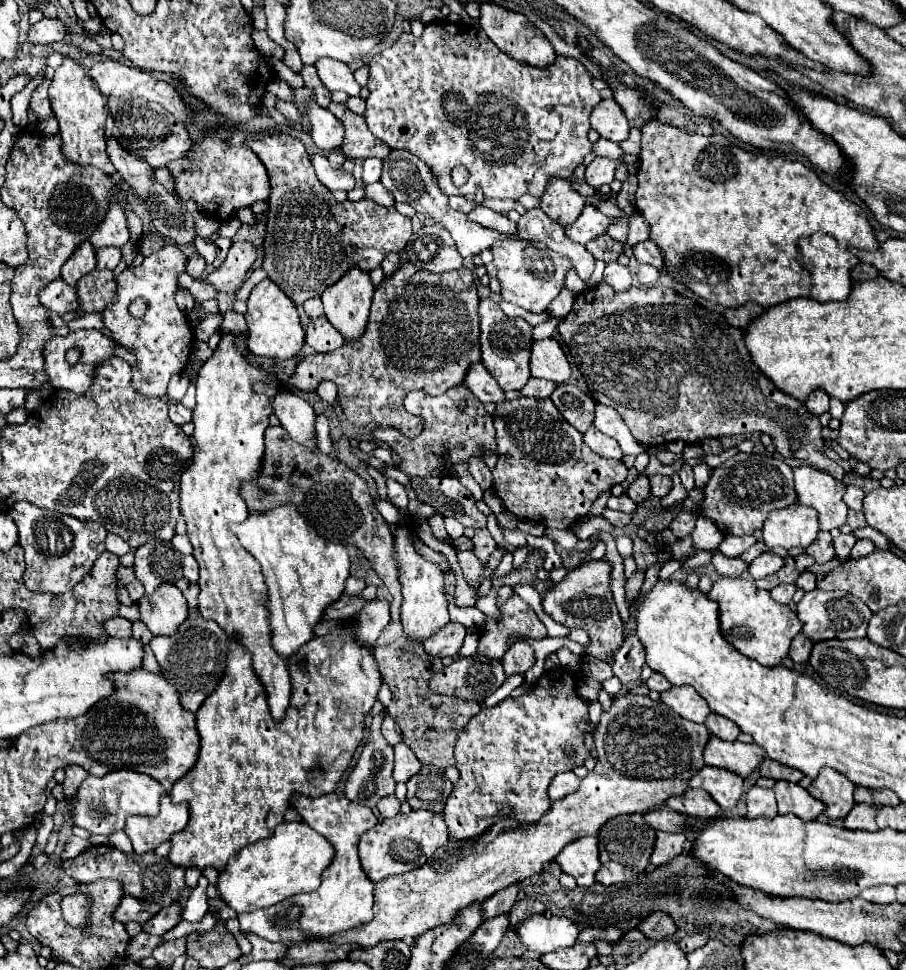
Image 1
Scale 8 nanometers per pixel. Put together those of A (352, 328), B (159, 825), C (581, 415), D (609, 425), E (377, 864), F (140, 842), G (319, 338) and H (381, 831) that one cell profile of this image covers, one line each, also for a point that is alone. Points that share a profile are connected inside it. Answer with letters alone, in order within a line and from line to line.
A
B F
C
D
E H
G

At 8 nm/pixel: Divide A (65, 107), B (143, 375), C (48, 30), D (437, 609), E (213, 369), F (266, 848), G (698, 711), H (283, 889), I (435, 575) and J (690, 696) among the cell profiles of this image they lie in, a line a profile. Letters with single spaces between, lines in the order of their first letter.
A
B
C
D I
E
F H
G J

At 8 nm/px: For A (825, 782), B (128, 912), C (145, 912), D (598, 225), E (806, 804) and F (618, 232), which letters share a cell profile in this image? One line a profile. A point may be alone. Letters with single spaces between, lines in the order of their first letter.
A
B C
D
E
F

